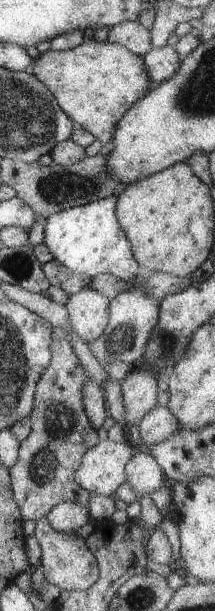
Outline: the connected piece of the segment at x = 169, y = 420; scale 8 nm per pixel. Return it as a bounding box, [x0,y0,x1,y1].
[138,406,180,449]

